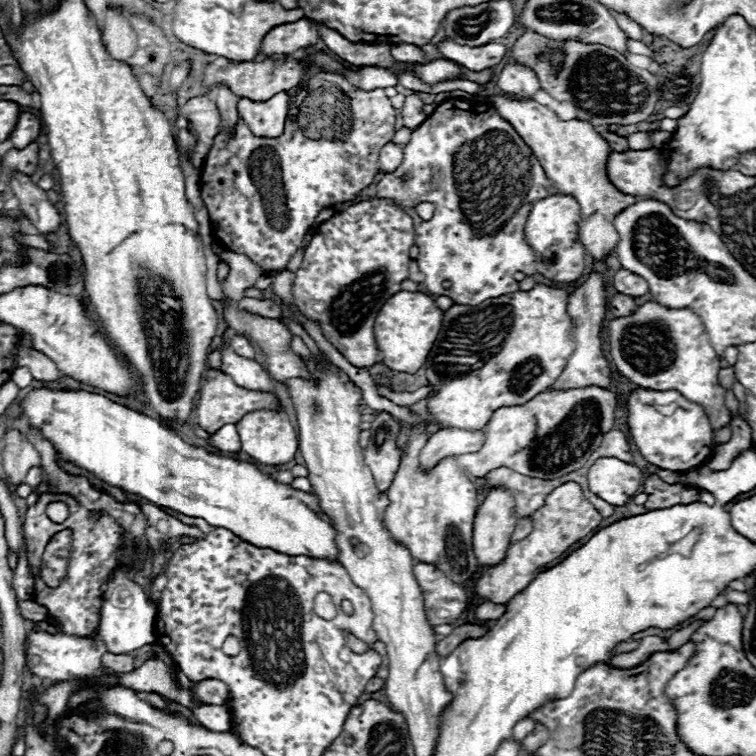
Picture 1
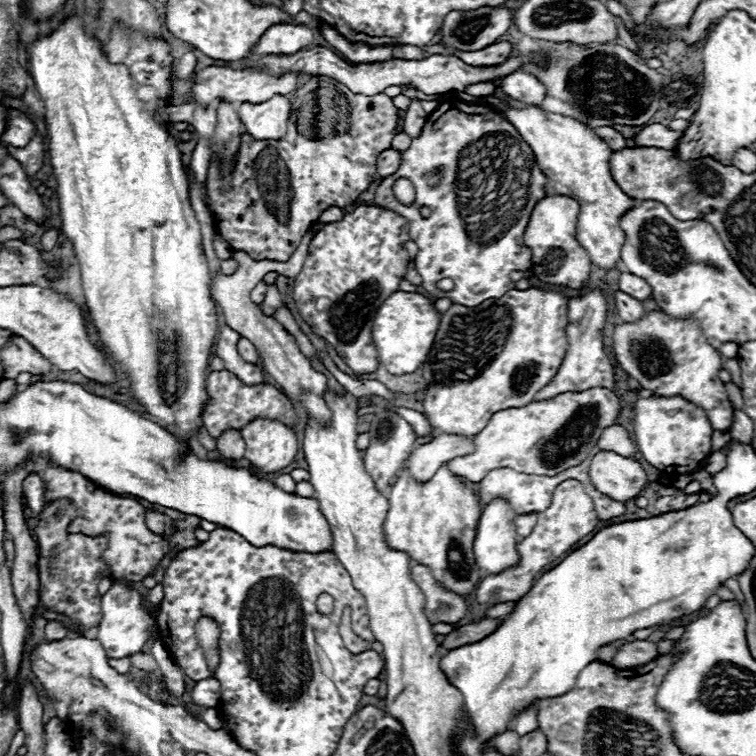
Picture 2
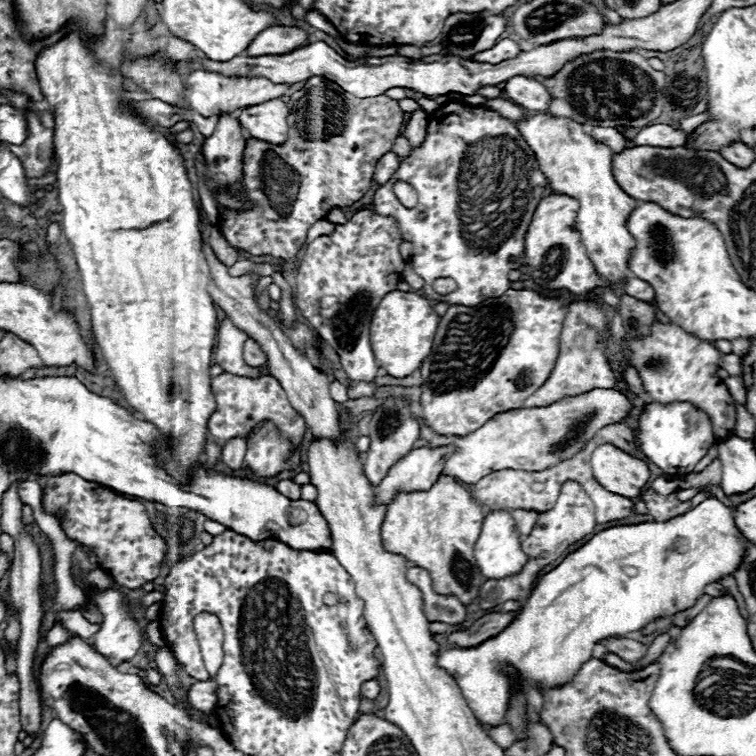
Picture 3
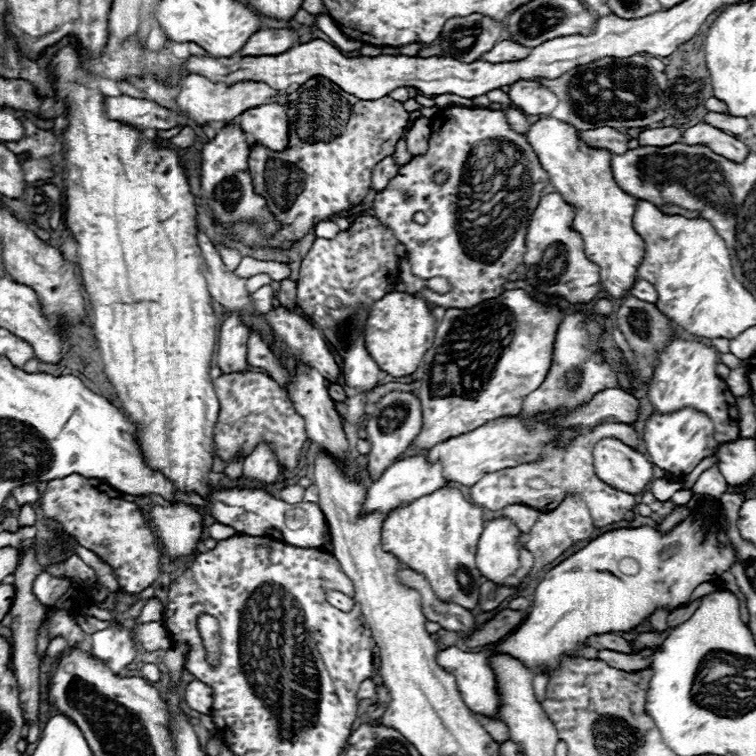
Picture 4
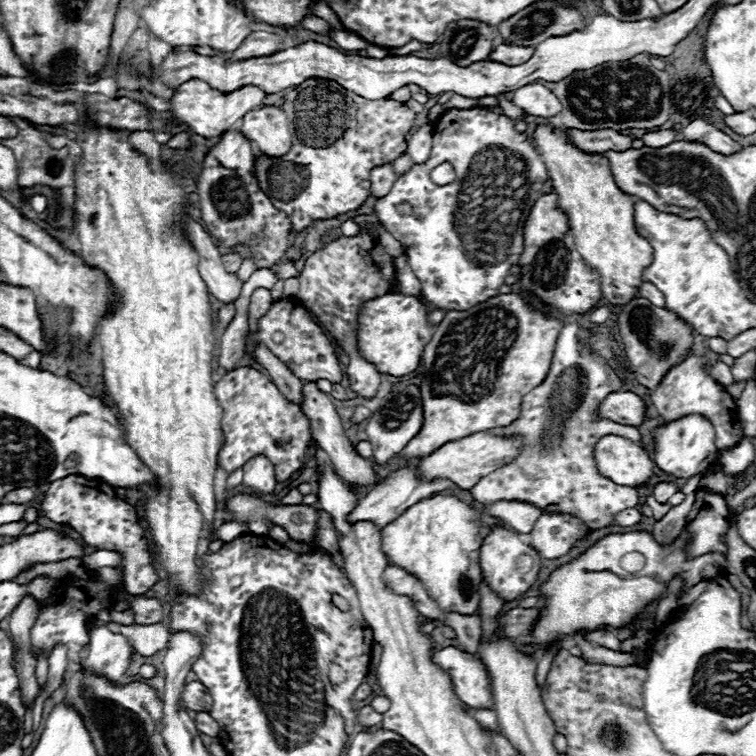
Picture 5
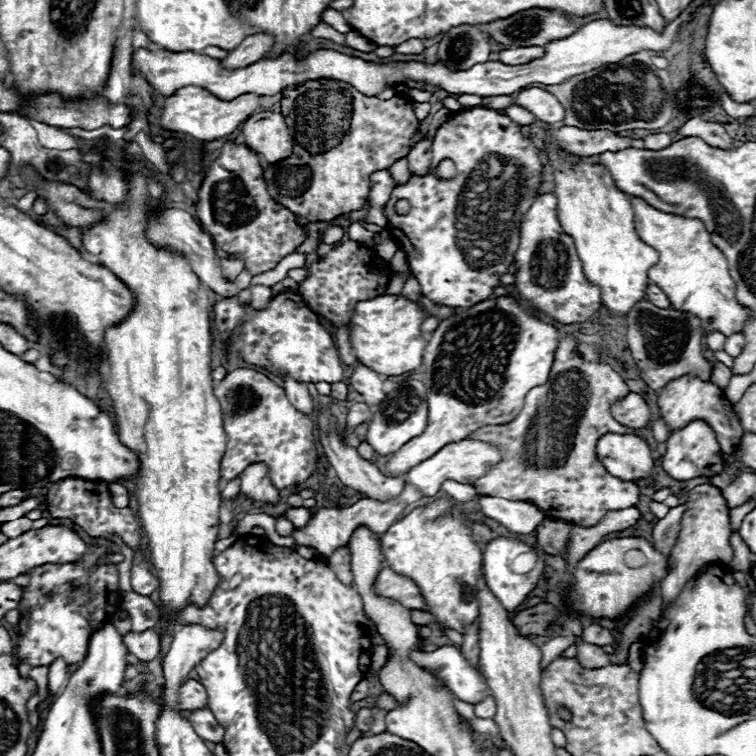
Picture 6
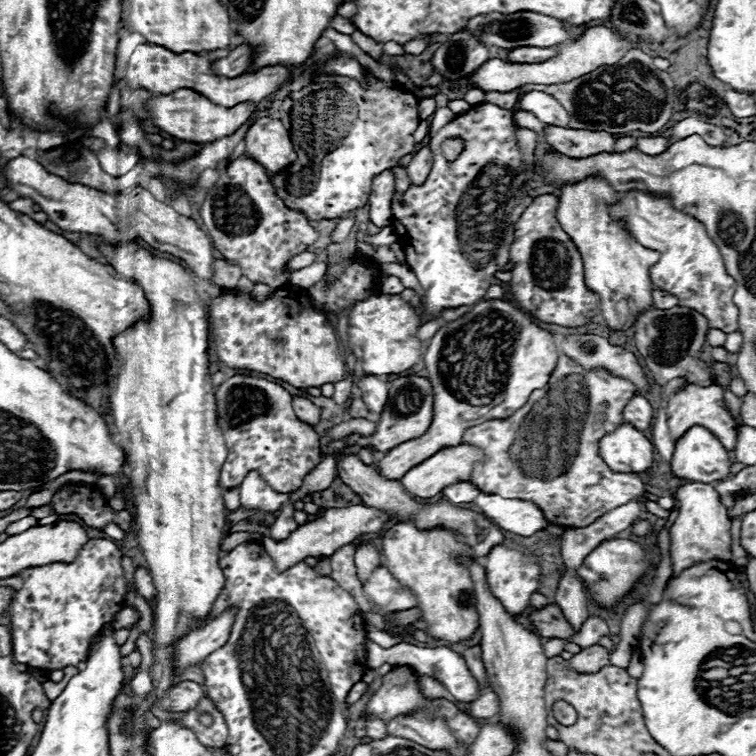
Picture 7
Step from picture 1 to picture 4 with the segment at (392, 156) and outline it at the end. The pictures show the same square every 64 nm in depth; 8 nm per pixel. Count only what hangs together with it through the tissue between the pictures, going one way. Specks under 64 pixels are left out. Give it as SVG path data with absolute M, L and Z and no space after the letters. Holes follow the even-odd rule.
M386 156L372 170L372 188L374 190L384 190L388 186L390 178L394 178L394 174L398 174L398 164L394 162L392 156Z

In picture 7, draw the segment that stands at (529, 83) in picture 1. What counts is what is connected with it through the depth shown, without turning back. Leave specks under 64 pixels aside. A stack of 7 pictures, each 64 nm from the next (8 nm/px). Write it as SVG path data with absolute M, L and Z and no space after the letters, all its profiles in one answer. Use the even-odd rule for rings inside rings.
M538 90L526 92L526 94L520 96L520 104L518 106L522 110L532 112L542 124L568 126L570 116L562 108L562 104L556 98L552 98L550 94L544 94L544 92L538 92Z

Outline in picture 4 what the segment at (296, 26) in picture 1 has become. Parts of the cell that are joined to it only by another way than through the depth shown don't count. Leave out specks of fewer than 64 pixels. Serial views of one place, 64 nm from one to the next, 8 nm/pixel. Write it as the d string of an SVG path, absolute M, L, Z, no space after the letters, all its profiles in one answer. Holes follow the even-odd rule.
M268 28L268 30L258 30L258 34L250 36L250 42L242 46L238 56L264 56L264 54L282 54L290 50L296 44L298 36L296 30L290 28Z

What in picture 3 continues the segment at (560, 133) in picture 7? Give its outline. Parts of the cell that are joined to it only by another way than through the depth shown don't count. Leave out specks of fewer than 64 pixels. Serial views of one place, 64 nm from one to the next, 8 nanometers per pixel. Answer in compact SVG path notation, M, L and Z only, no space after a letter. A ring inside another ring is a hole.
M596 126L596 128L592 128L590 134L592 134L594 140L598 140L598 142L610 146L614 152L622 152L622 150L626 148L626 142L628 142L616 128L602 128L602 126Z

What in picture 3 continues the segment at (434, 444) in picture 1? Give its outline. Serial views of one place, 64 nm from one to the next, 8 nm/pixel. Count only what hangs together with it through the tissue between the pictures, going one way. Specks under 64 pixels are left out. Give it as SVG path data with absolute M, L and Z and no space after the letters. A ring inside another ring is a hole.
M420 446L414 448L402 462L390 470L390 474L376 486L376 498L390 504L398 490L428 490L444 468L444 462L456 452L456 446Z

